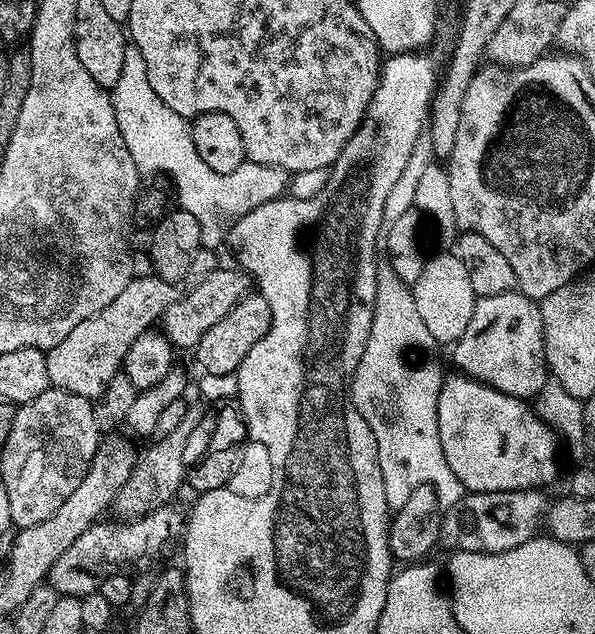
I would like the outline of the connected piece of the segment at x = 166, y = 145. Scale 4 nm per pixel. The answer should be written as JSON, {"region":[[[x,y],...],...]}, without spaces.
{"region":[[[125,46],[126,57],[122,60],[122,73],[112,88],[110,94],[114,105],[114,117],[118,121],[118,133],[122,133],[122,141],[126,141],[126,149],[130,149],[130,157],[134,157],[134,165],[140,170],[141,176],[156,175],[161,171],[168,175],[172,187],[176,190],[176,199],[179,210],[186,213],[194,213],[200,222],[200,241],[205,248],[219,248],[219,243],[226,235],[226,228],[241,219],[246,213],[258,209],[258,205],[266,205],[266,201],[274,201],[281,198],[289,190],[290,175],[281,167],[267,167],[261,163],[246,161],[233,169],[231,173],[214,173],[202,157],[198,157],[198,149],[194,149],[194,137],[189,120],[184,119],[154,89],[150,86],[150,77],[146,77],[146,61],[142,53],[134,46]]]}

